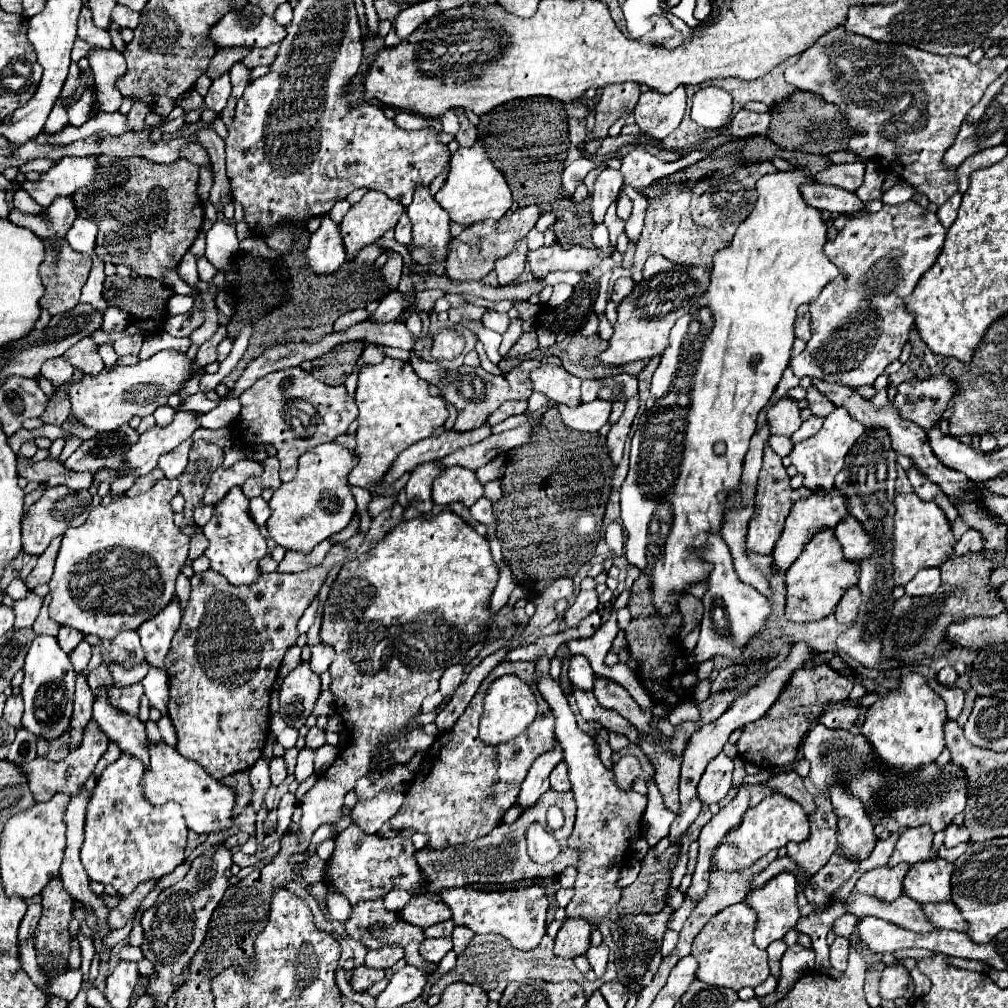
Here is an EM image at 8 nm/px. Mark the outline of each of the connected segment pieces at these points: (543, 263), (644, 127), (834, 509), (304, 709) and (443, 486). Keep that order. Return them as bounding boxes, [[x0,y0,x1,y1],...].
[[528,246,602,278],[634,86,686,140],[772,490,848,570],[280,660,320,728],[432,466,484,508]]

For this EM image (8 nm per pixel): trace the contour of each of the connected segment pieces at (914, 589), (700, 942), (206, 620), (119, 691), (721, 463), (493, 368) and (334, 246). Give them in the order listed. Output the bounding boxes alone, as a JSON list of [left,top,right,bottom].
[[908,568,940,596],[690,902,770,990],[164,534,362,778],[108,684,144,716],[620,166,838,614],[474,340,500,374],[304,214,346,276]]

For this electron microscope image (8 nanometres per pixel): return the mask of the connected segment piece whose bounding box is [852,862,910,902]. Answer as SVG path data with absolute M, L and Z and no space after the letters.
M898 864L894 868L874 868L856 882L852 894L868 894L882 902L894 902L902 892L902 880L908 872L908 864Z

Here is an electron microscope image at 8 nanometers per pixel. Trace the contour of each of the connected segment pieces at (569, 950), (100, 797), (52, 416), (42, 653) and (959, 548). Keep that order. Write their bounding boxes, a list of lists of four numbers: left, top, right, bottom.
[[554,918,592,958],[80,754,188,896],[42,394,70,426],[20,636,76,738],[950,530,982,558]]

